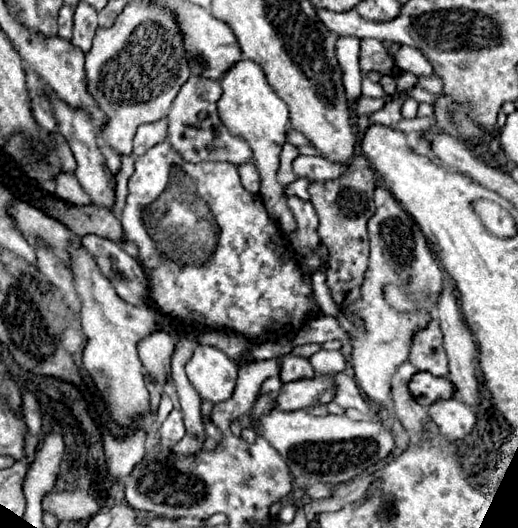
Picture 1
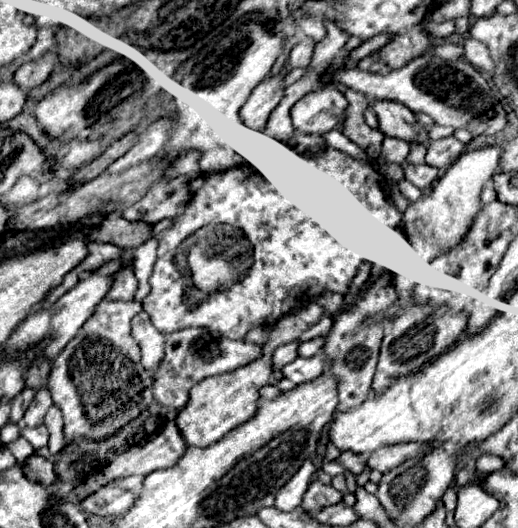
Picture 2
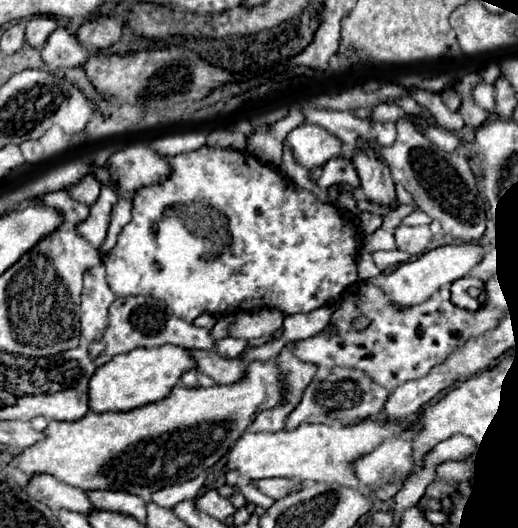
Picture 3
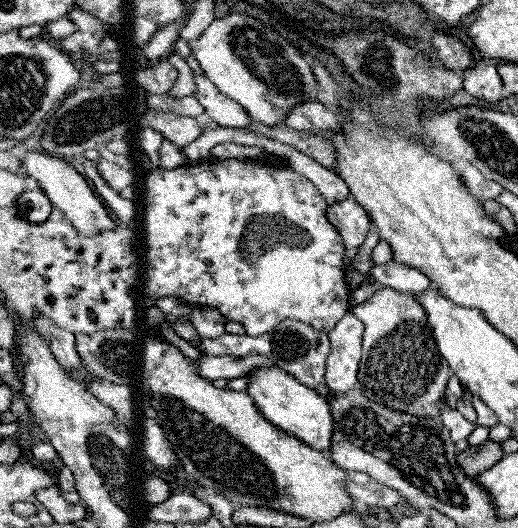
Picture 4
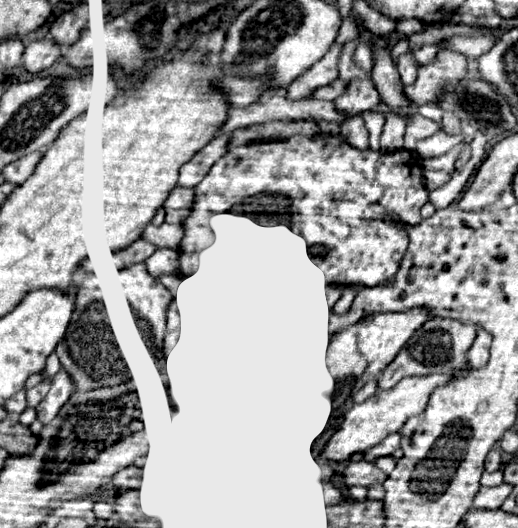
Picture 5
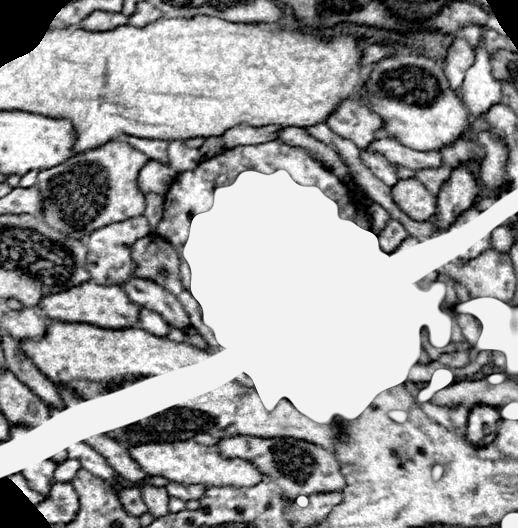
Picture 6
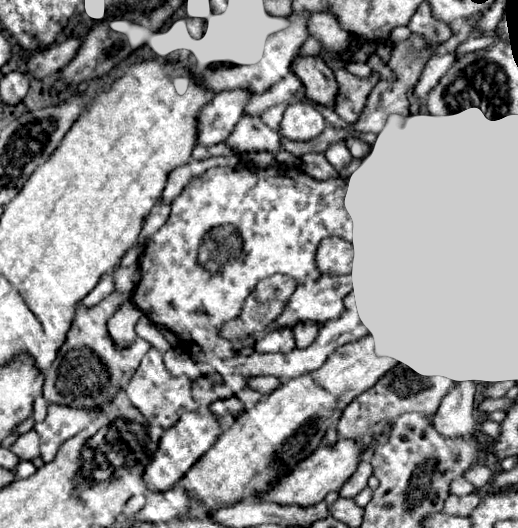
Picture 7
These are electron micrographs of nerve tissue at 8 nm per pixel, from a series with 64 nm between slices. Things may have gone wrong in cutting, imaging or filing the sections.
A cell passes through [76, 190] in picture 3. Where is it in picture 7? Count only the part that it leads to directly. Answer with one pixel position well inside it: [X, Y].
[127, 279]

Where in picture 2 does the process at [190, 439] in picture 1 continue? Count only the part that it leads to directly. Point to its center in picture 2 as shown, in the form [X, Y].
[312, 27]

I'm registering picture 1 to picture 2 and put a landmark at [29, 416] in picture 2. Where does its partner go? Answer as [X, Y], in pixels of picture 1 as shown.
[80, 12]

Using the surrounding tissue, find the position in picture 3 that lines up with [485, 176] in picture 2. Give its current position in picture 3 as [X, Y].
[446, 278]

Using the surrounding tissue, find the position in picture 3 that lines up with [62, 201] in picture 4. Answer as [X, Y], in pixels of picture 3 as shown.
[445, 275]

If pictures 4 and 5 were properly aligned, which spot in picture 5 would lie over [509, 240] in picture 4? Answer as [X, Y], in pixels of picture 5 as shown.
[0, 220]

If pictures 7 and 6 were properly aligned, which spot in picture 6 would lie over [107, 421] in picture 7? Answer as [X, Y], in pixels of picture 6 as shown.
[59, 234]

